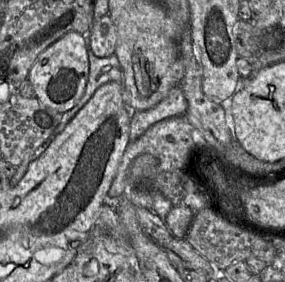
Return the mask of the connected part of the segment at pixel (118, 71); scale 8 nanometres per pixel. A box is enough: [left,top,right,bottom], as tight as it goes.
[51,30,123,136]

